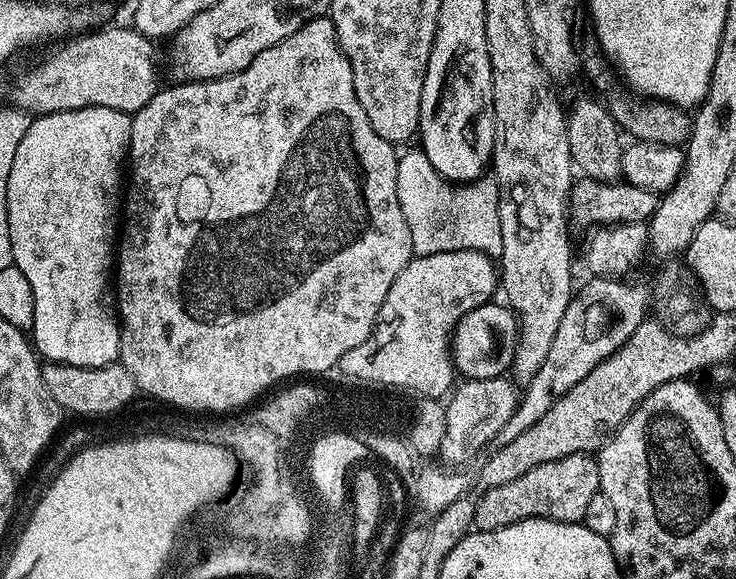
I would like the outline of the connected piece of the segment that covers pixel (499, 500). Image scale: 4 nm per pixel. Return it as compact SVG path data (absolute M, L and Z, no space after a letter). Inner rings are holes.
M583 452L558 458L558 462L542 462L534 470L526 470L522 478L514 482L502 482L490 490L480 492L476 500L474 525L481 532L502 530L523 520L553 520L578 524L583 521L590 498L600 491L596 456Z

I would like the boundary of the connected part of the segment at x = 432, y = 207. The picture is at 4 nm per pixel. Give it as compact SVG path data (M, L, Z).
M422 150L408 152L399 157L396 162L398 170L398 206L402 206L402 218L406 218L406 226L410 226L412 250L417 256L429 256L439 252L453 252L469 248L478 250L487 256L498 258L502 254L502 222L498 218L500 191L495 179L485 174L479 180L465 183L463 186L453 186L430 166L430 158Z

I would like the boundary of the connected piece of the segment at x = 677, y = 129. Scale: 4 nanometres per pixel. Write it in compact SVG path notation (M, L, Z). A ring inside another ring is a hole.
M589 42L585 48L583 45L582 72L596 83L598 91L604 92L603 99L606 101L609 114L614 118L616 127L627 135L629 132L633 141L645 140L651 144L661 144L671 148L687 145L692 133L692 116L685 109L679 108L677 104L668 104L664 100L641 98L639 95L630 94L629 89L618 82L617 73L610 67L608 57L600 51L599 44Z

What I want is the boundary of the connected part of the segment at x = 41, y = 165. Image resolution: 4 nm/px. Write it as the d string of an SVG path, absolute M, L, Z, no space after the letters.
M86 106L82 110L62 110L54 114L37 116L33 119L32 124L26 130L26 135L22 137L22 142L18 142L18 151L14 154L14 162L10 166L10 178L6 182L6 214L10 222L10 246L12 247L12 263L22 274L26 274L26 282L30 282L30 290L34 290L34 322L30 329L30 340L34 345L37 353L45 361L53 364L69 364L76 367L104 367L107 364L115 364L120 358L120 322L118 319L118 308L114 303L114 253L118 248L118 225L122 220L122 184L120 188L120 179L125 179L126 172L120 167L125 167L128 160L128 147L132 141L132 116L122 110L110 110L110 106Z

